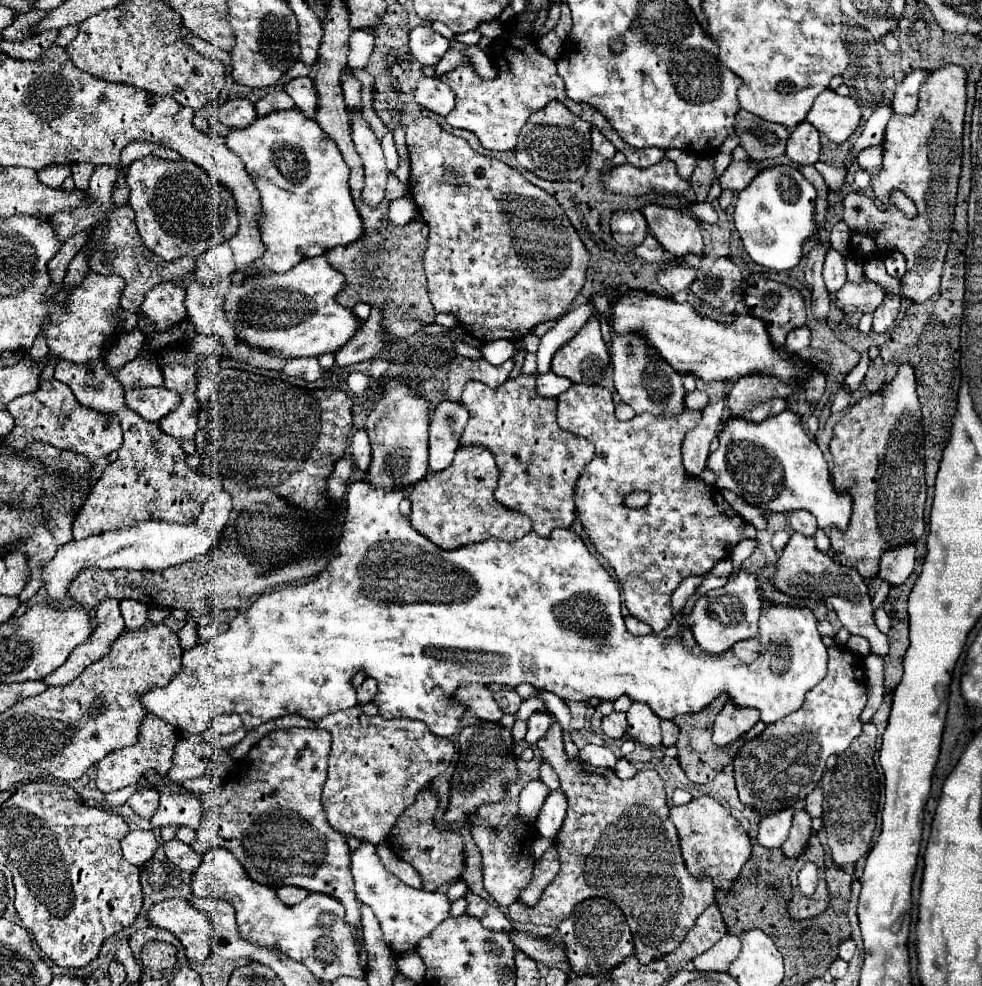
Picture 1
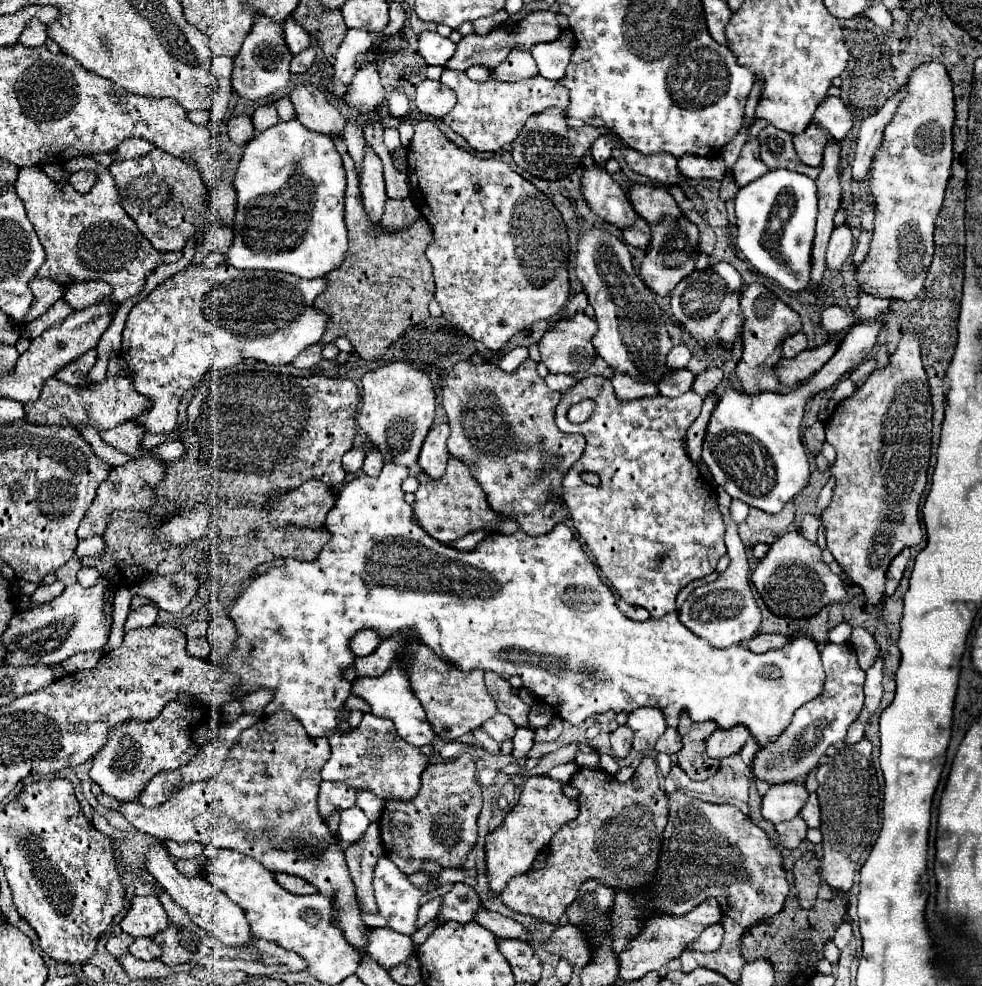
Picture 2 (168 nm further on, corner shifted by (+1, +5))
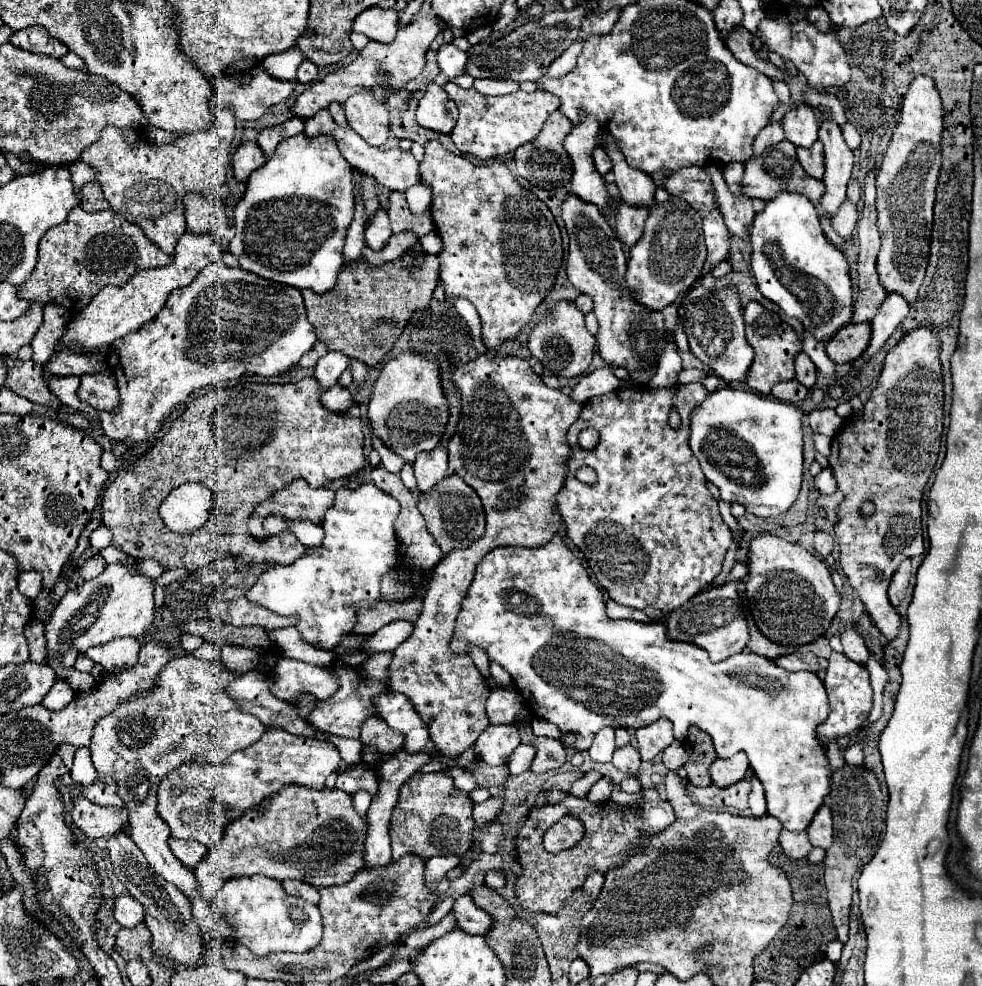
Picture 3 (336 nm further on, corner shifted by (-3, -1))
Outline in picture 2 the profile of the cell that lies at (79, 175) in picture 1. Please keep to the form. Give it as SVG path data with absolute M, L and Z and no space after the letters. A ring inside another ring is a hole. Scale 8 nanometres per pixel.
M91 170L73 172L71 178L69 178L69 182L73 184L73 188L75 188L77 192L83 192L83 194L91 190L91 186L95 184L95 180L97 180L97 176L95 176L95 172L91 172Z

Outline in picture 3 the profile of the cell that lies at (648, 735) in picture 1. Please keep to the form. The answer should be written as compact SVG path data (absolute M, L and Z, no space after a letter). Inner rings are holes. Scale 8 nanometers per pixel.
M661 718L645 728L639 728L635 732L635 738L637 738L641 760L649 762L675 740L673 738L673 724L667 718Z

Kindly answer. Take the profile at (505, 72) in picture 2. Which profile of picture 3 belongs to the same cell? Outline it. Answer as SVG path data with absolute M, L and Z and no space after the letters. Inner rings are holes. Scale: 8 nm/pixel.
M475 80L473 88L485 96L503 96L519 90L519 84L513 80Z

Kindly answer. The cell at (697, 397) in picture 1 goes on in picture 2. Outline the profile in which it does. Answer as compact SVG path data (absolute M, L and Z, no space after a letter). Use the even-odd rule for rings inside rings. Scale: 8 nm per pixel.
M673 370L673 372L667 372L663 378L665 380L659 382L657 386L663 396L681 396L687 390L691 390L695 382L695 374L691 374L689 370Z

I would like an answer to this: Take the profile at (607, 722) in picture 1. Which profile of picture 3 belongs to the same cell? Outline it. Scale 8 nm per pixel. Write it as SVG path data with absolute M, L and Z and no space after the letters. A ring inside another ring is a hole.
M627 744L627 746L619 748L619 750L615 750L611 762L613 762L615 768L619 768L619 770L623 770L623 772L635 776L635 778L639 778L641 758L639 758L639 752L637 752L635 744Z

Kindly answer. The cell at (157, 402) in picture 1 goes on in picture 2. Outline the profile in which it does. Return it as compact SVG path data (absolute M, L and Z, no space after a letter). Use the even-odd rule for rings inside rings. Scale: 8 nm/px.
M49 378L43 384L43 392L39 400L23 404L25 408L25 422L29 424L43 424L43 426L91 426L97 432L111 430L117 424L125 422L127 418L137 418L145 408L149 408L149 402L145 402L145 396L141 396L129 378L105 378L101 384L89 386L89 388L73 388L57 378Z

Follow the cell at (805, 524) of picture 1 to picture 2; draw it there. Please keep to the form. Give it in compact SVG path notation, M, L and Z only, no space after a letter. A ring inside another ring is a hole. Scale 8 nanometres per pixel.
M805 514L801 518L801 526L799 526L799 534L803 534L805 538L809 538L811 542L817 542L817 518L813 514Z

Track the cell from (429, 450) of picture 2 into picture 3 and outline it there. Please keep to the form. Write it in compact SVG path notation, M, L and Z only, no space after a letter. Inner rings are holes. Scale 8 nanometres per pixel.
M437 446L431 452L419 452L417 460L413 462L413 472L417 480L417 490L427 492L431 490L439 480L449 476L449 466L447 466L447 448Z

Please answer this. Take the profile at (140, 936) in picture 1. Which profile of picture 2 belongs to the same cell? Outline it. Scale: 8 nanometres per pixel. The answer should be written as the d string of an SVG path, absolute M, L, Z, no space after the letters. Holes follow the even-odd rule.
M137 938L129 946L129 954L139 960L157 960L161 956L161 950L153 944L153 938Z

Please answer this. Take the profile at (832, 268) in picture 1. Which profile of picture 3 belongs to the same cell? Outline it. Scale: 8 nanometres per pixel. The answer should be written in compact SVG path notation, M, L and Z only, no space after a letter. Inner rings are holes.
M845 200L843 206L839 206L837 214L833 216L833 228L843 238L849 238L855 230L855 224L857 224L857 206L853 202Z

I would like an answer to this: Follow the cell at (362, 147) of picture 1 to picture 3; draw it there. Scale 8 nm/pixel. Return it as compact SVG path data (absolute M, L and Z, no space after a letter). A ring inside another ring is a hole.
M381 208L381 210L377 210L377 216L371 220L369 228L365 230L365 244L373 250L381 250L387 244L387 240L391 238L391 234L393 232L389 226L389 216Z

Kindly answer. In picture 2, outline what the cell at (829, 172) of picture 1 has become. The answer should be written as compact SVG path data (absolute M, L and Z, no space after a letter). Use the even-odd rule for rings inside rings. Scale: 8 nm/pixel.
M767 124L761 132L759 132L759 142L761 142L761 160L771 168L787 168L787 170L795 170L801 172L809 178L817 178L821 172L821 166L813 168L813 166L805 166L797 160L795 150L793 150L793 140L789 132L783 132L771 124Z

